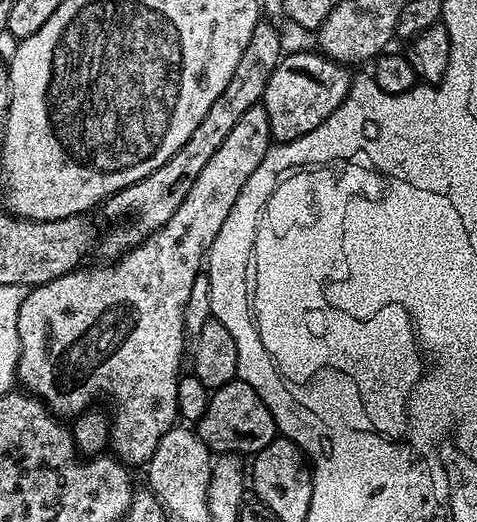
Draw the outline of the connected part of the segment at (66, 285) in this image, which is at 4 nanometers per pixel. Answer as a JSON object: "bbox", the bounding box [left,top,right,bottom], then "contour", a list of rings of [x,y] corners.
{"bbox":[16,105,272,465],"contour":[[[263,105],[246,109],[246,113],[242,113],[242,117],[234,124],[234,129],[230,129],[229,135],[226,136],[226,141],[222,141],[222,145],[218,145],[214,157],[210,157],[210,161],[206,161],[205,167],[202,168],[202,173],[198,173],[198,181],[194,181],[194,186],[191,187],[190,193],[186,193],[186,201],[182,201],[182,205],[178,205],[178,209],[174,211],[174,217],[170,217],[170,221],[166,221],[166,225],[162,225],[162,229],[155,231],[150,238],[132,248],[131,251],[124,252],[115,261],[109,262],[112,263],[109,267],[86,268],[87,266],[85,266],[83,269],[66,273],[54,281],[42,283],[38,287],[31,288],[24,296],[22,309],[18,309],[20,360],[18,361],[16,377],[19,386],[27,391],[29,395],[35,395],[36,398],[44,400],[44,404],[49,411],[57,417],[65,417],[64,415],[79,417],[83,411],[89,410],[95,404],[92,403],[95,399],[112,399],[112,415],[110,411],[110,423],[112,419],[112,448],[110,448],[110,451],[115,458],[125,465],[133,465],[132,463],[147,464],[148,458],[154,453],[160,438],[169,429],[177,426],[178,381],[182,374],[180,358],[183,355],[185,358],[186,355],[186,347],[184,351],[184,339],[186,340],[184,314],[186,313],[186,301],[190,297],[190,288],[194,285],[194,277],[198,277],[202,273],[210,245],[214,245],[214,237],[218,237],[218,229],[222,229],[223,223],[226,222],[226,217],[230,217],[230,209],[234,209],[234,201],[238,201],[238,193],[242,193],[242,185],[246,185],[250,173],[254,173],[254,169],[258,169],[258,165],[262,165],[262,157],[266,157],[272,142],[270,117]]]}

